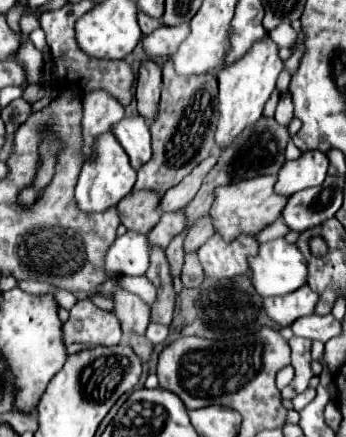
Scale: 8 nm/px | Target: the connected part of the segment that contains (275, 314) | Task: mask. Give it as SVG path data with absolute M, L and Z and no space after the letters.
M305 284L291 294L271 296L271 298L263 300L263 310L275 324L289 326L297 318L309 316L313 312L317 300L319 300L319 296Z

